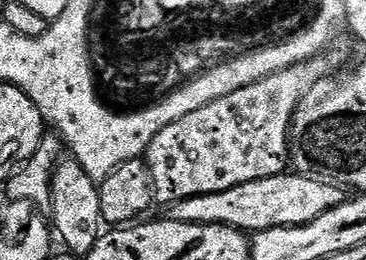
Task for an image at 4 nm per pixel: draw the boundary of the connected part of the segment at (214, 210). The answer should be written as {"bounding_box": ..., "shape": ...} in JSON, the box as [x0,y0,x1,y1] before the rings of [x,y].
{"bounding_box":[168,174,344,234],"shape":[[[283,174],[260,178],[256,182],[244,182],[240,186],[232,186],[232,190],[220,190],[220,194],[200,194],[196,198],[182,200],[169,209],[168,216],[171,220],[185,224],[219,224],[253,234],[312,222],[320,218],[320,214],[340,206],[344,199],[342,192],[339,185],[332,184],[329,180]]]}

